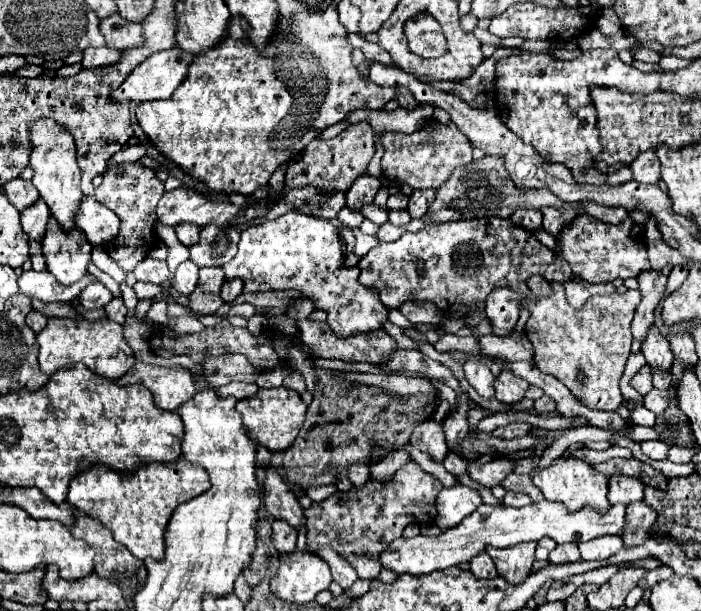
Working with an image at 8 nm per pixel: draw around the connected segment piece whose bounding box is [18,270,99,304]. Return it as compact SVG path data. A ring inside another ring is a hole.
M22 272L22 276L18 278L18 286L20 286L20 294L28 296L28 298L38 298L40 302L48 304L48 302L72 302L86 286L98 283L99 279L88 273L80 284L74 284L72 288L64 288L64 284L56 284L56 280L52 280L52 276L48 276L48 272Z

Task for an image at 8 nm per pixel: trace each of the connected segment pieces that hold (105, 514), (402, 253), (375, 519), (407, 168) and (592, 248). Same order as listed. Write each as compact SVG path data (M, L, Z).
M180 458L176 464L138 468L132 476L120 476L120 472L108 472L108 468L88 468L88 472L80 472L72 480L66 502L86 516L100 520L112 532L114 540L124 544L140 560L160 560L166 552L164 534L172 512L202 492L206 492L206 472Z
M472 218L472 220L456 220L444 224L426 224L418 232L408 232L396 242L384 242L372 248L360 260L360 282L370 284L380 292L380 300L388 304L388 308L398 308L408 300L414 302L432 302L444 316L450 318L466 318L472 314L482 314L486 306L486 298L496 288L510 288L524 298L530 296L526 280L534 274L544 274L544 270L552 264L554 252L538 242L536 236L516 226L510 218Z
M408 462L404 468L396 472L396 476L388 484L380 484L376 480L368 480L362 488L352 488L348 494L334 494L324 502L314 502L304 514L306 514L306 528L308 528L308 552L316 552L320 546L334 548L346 562L354 566L360 578L376 578L378 572L372 572L372 556L380 554L388 548L388 544L402 536L402 530L408 524L430 524L436 518L436 496L442 490L442 484L428 472L424 472L416 462Z
M432 119L423 126L414 134L402 134L402 132L380 132L378 134L384 146L382 170L388 180L396 180L396 182L408 184L418 190L440 188L458 166L472 162L472 144L456 128L456 124L440 124Z
M578 214L576 220L568 228L564 228L564 232L560 232L560 236L556 238L558 256L570 262L574 274L594 284L612 282L616 278L626 280L630 276L638 276L640 272L650 270L650 264L648 264L644 242L636 244L636 240L630 238L632 224L634 222L628 218L612 226L612 224L604 224L596 220L590 214Z

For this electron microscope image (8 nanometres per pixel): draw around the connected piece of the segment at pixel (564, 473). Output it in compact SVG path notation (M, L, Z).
M558 458L552 466L538 472L532 478L532 482L542 490L546 500L562 502L568 508L568 512L576 512L584 506L592 506L594 510L604 514L610 508L610 502L606 498L606 494L608 494L608 476L592 472L590 464L586 464L582 460L562 460L562 458Z

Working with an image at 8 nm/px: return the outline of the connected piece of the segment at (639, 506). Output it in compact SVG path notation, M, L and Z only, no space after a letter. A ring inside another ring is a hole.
M644 502L628 504L626 522L622 530L624 548L632 548L632 544L642 544L648 540L648 530L656 522L656 512L648 508Z

